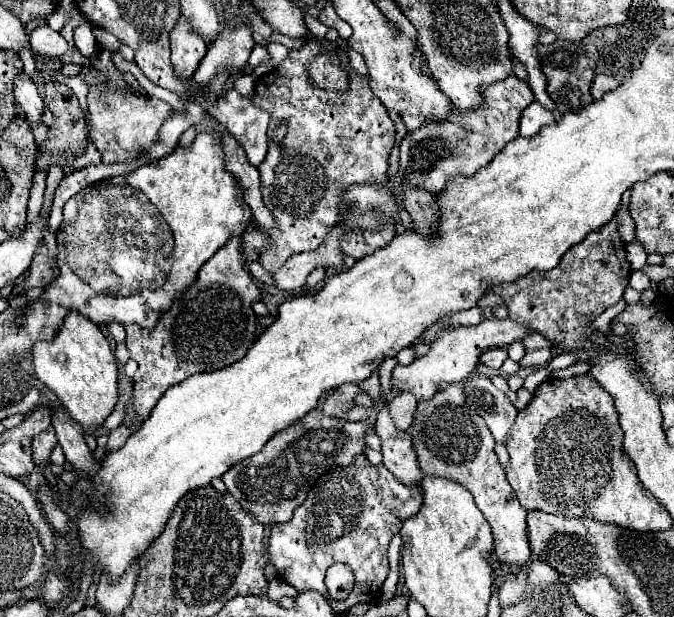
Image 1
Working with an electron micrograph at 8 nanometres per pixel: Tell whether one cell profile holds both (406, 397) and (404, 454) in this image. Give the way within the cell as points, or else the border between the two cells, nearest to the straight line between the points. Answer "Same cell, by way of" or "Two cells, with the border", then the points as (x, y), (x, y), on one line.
Two cells, with the border (388, 404), (389, 414), (392, 418), (393, 424), (400, 431), (407, 431)

